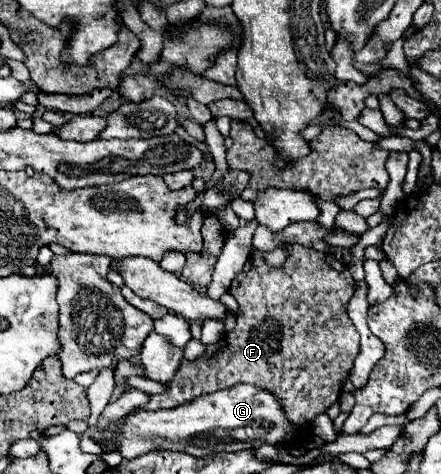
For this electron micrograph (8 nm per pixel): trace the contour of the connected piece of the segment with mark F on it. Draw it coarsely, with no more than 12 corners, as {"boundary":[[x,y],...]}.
{"boundary":[[254,249],[234,331],[146,409],[250,383],[292,425],[338,401],[360,353],[348,265]]}

